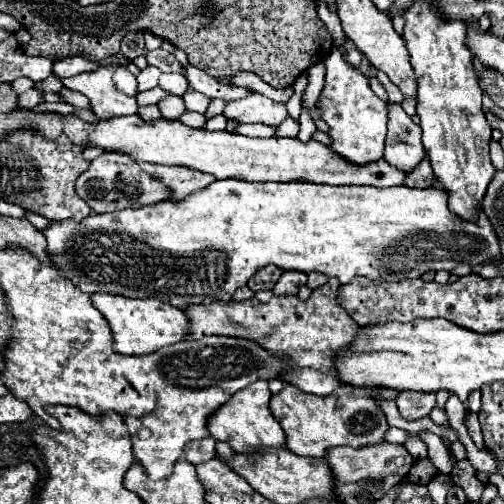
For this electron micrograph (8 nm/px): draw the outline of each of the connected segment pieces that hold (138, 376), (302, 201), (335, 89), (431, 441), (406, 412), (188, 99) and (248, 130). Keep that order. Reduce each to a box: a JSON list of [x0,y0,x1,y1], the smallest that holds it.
[[113,336,291,480],[43,180,503,308],[319,50,387,164],[417,430,453,474],[397,392,435,420],[182,91,211,114],[235,124,277,138]]

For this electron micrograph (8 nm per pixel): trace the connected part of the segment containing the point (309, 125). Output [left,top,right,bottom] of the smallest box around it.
[299,108,317,140]

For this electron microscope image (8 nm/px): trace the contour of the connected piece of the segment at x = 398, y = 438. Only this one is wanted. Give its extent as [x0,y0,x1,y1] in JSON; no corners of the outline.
[385,427,408,444]

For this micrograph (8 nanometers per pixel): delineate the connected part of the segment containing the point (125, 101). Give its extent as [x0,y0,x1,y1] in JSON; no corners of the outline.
[65,64,137,118]

